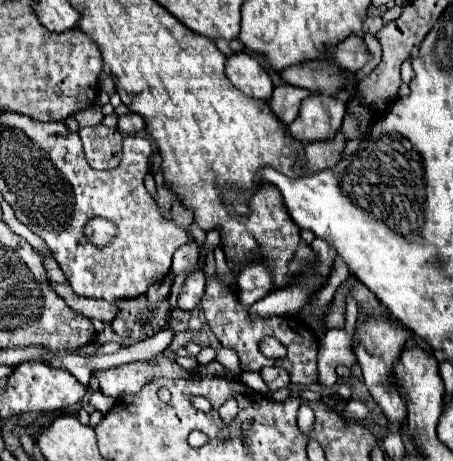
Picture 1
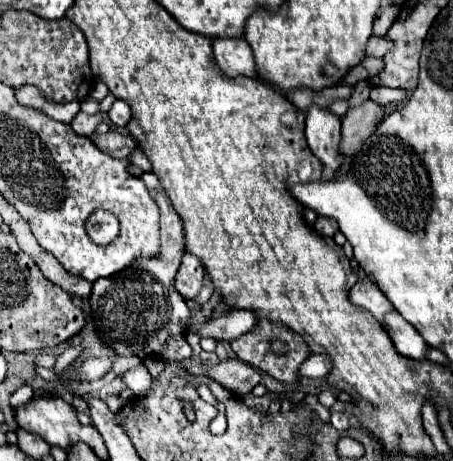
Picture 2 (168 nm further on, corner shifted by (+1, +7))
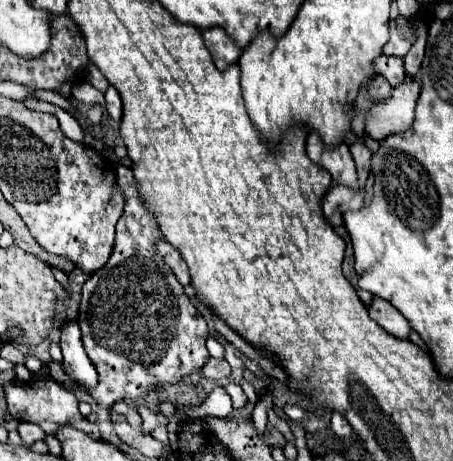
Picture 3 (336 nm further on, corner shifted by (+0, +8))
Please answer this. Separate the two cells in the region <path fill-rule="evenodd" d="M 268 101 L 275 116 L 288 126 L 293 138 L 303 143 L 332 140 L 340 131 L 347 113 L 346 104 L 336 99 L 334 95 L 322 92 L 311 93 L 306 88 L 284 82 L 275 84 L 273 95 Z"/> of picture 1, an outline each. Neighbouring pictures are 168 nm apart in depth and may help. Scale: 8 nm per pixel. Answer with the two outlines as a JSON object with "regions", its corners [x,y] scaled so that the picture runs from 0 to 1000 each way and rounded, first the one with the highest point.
{"regions":[[[[611,178],[592,219],[607,252],[638,275],[658,256],[667,219],[687,206],[689,202],[675,191]]],[[[693,200],[667,219],[658,256],[636,284],[669,310],[733,304],[764,252],[764,226],[737,206]]]]}

